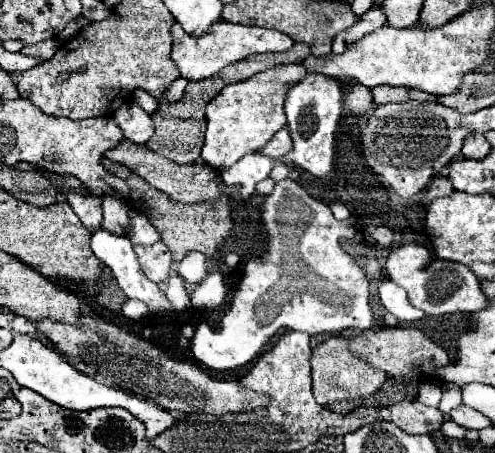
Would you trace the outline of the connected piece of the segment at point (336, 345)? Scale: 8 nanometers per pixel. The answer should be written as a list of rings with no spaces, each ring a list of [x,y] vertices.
[[[332,337],[324,343],[320,343],[312,351],[312,391],[320,405],[328,405],[330,401],[342,401],[342,399],[358,399],[368,397],[374,391],[380,389],[384,383],[384,373],[368,367],[362,359],[356,359],[348,353],[348,341],[342,337]]]

